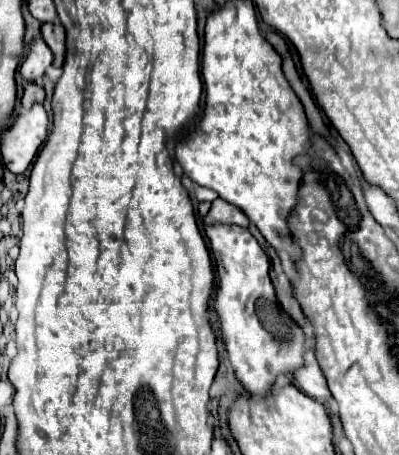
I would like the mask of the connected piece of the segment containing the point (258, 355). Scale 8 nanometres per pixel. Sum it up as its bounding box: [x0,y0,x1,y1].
[205,223,305,397]

